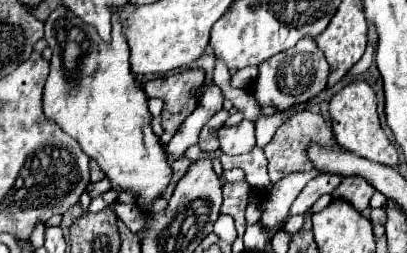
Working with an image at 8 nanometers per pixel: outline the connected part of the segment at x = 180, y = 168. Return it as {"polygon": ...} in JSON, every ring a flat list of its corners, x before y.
{"polygon":[[178,159,178,161,174,161,172,163,172,171,174,171,174,177,172,177,172,181,170,181,170,185,168,185,168,189,164,191,164,199,168,199,170,195,172,195,172,191,174,191,174,187,176,187,176,183,180,181,180,177,186,173,186,169,188,169,188,165,190,165,190,159]]}

